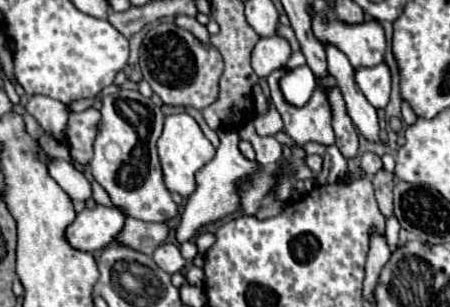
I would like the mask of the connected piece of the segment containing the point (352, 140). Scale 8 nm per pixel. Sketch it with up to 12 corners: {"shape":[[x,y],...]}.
{"shape":[[327,88],[335,146],[345,158],[357,156],[357,130],[341,90]]}

